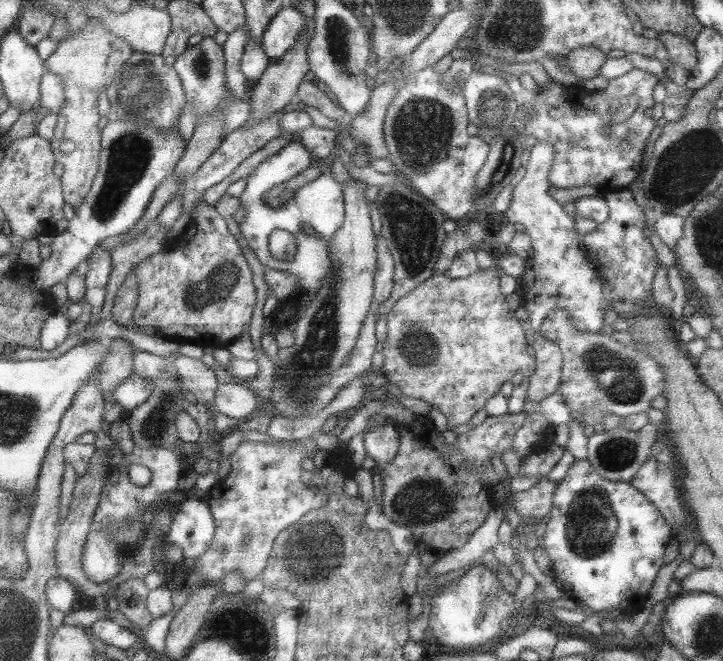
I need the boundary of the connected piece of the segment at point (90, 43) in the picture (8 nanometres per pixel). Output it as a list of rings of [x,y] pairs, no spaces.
[[[89,18],[87,27],[59,43],[45,60],[46,70],[61,77],[65,90],[65,106],[58,113],[58,125],[52,138],[56,162],[63,165],[64,199],[73,209],[79,208],[92,190],[100,172],[102,128],[99,127],[101,92],[114,80],[125,62],[135,54],[129,43],[117,39],[99,21]]]

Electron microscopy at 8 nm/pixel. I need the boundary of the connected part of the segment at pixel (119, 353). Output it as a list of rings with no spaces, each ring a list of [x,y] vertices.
[[[125,337],[109,340],[110,353],[104,358],[100,370],[100,387],[104,394],[115,390],[119,383],[134,373],[133,341]]]

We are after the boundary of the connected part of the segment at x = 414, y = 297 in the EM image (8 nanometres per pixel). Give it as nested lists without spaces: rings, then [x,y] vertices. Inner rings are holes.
[[[477,270],[460,279],[444,274],[431,275],[401,296],[385,315],[385,340],[380,346],[384,378],[395,384],[403,396],[423,400],[441,412],[447,418],[447,430],[473,421],[485,402],[499,392],[503,382],[515,374],[527,377],[533,372],[534,358],[525,351],[527,344],[523,329],[500,294],[500,275],[496,270]]]

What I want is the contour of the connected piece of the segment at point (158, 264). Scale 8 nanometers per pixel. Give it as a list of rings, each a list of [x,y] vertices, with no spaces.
[[[200,200],[196,204],[196,211],[197,216],[193,217],[191,228],[187,228],[187,230],[182,233],[181,244],[173,243],[170,246],[171,250],[165,248],[163,252],[150,256],[147,260],[138,264],[131,272],[131,274],[135,273],[138,276],[140,282],[138,306],[134,312],[133,322],[136,326],[153,328],[157,335],[172,340],[191,342],[201,347],[211,346],[221,348],[224,346],[227,348],[248,330],[248,326],[251,324],[251,318],[253,318],[253,310],[255,310],[255,304],[257,304],[257,288],[255,288],[255,282],[253,282],[253,270],[251,270],[251,266],[247,264],[247,260],[245,260],[245,256],[243,256],[243,250],[241,250],[241,246],[239,242],[237,242],[237,234],[230,225],[230,219],[221,216],[215,206],[207,205],[203,200]]]

